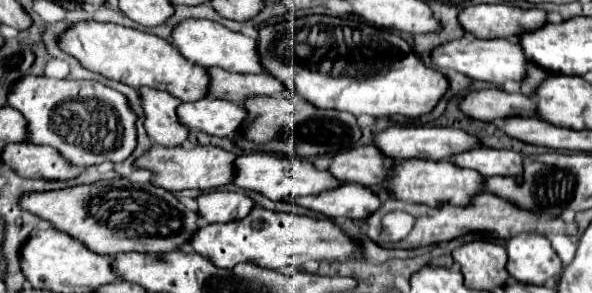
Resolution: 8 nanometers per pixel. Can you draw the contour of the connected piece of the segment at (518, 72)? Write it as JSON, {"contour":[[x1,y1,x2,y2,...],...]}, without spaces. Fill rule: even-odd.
{"contour":[[462,36,454,42,444,42,432,50,432,62,438,68,452,68,472,80,484,80,490,84,504,84,506,80,520,82,524,76,524,52,516,42,508,42,504,38,492,38,492,40,478,40]]}

